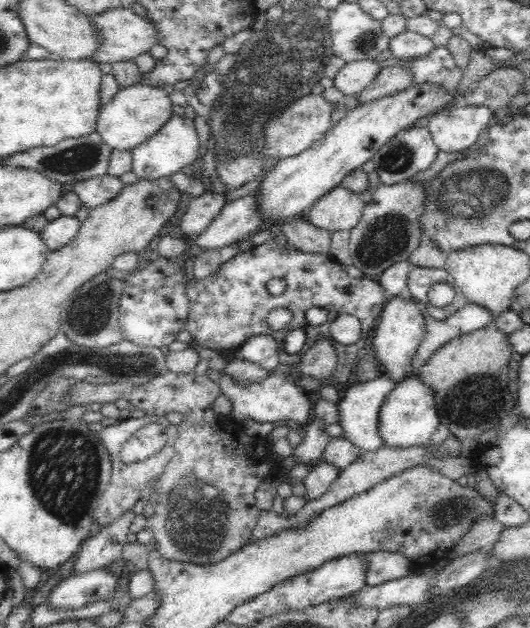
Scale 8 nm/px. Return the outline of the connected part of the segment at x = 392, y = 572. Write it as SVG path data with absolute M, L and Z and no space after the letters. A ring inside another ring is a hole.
M375 550L361 556L367 561L365 581L370 586L402 578L410 574L410 568L414 565L400 553Z

